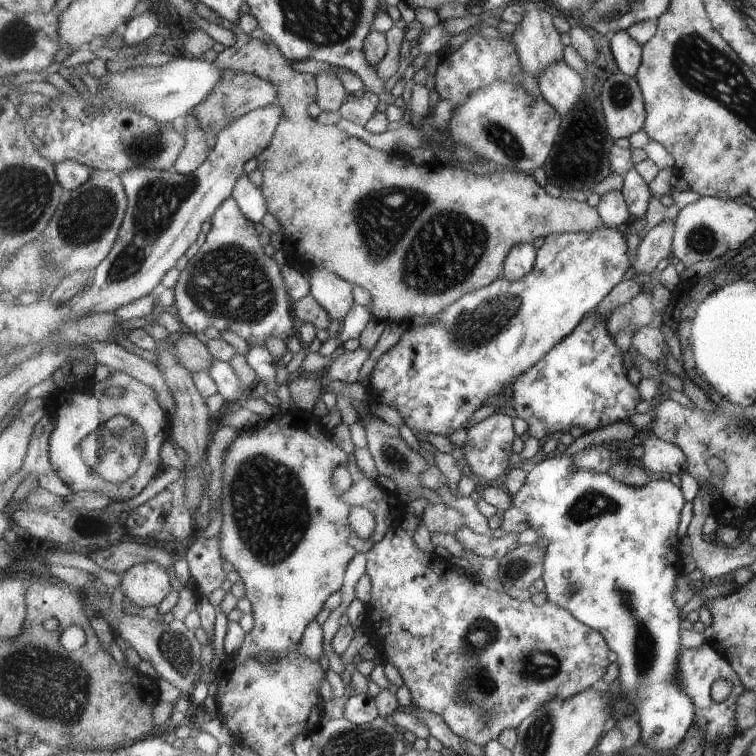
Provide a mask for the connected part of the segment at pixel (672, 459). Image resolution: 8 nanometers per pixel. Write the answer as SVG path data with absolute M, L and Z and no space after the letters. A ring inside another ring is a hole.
M650 434L642 443L642 447L644 454L640 460L645 469L654 472L656 477L666 477L670 474L681 476L687 471L687 454L679 446Z

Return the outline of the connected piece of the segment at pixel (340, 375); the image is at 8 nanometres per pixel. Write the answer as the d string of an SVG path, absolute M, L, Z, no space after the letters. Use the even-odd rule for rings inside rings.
M358 348L353 352L345 352L338 357L329 366L331 370L322 370L323 372L323 393L327 391L327 385L330 381L342 381L345 383L357 383L359 372L363 364L369 360L370 352L365 348Z

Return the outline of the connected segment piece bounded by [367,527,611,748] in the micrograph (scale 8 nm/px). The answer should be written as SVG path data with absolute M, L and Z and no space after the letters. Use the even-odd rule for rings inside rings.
M399 527L393 528L379 544L375 544L375 547L371 548L371 551L367 553L367 557L369 562L367 575L372 584L369 618L375 620L373 632L379 634L379 640L381 640L384 633L386 634L386 640L383 642L386 661L395 664L399 668L399 672L401 672L401 676L405 680L405 686L412 696L412 704L415 704L417 708L439 714L461 739L468 740L481 748L485 747L485 744L498 740L504 731L508 729L517 730L518 726L526 718L533 715L544 704L550 703L552 700L566 701L572 699L580 692L599 685L601 678L607 674L607 668L609 668L611 660L609 660L610 648L606 638L599 631L586 625L559 605L545 602L541 606L535 606L531 601L512 598L507 592L491 590L491 588L487 588L485 584L482 584L479 579L474 579L471 574L456 569L452 562L445 562L434 553L423 552L415 544L415 540Z

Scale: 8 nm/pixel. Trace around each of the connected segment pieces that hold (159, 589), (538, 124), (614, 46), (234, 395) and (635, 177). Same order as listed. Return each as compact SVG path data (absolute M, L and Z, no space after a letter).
M155 562L137 564L121 578L123 594L137 607L157 607L173 592L167 569Z
M495 80L454 111L448 131L457 146L467 146L505 169L529 173L549 158L559 136L561 116L563 114L542 95L532 96L519 84Z
M621 31L610 37L610 48L618 70L635 78L642 66L642 45L627 31Z
M215 360L211 370L211 376L219 386L221 394L226 402L235 402L245 399L256 392L254 386L245 387L241 384L239 376L231 368L231 364L226 361Z
M635 168L624 178L623 196L626 197L627 204L630 205L632 220L645 218L647 216L647 206L653 198L649 183L647 183Z

